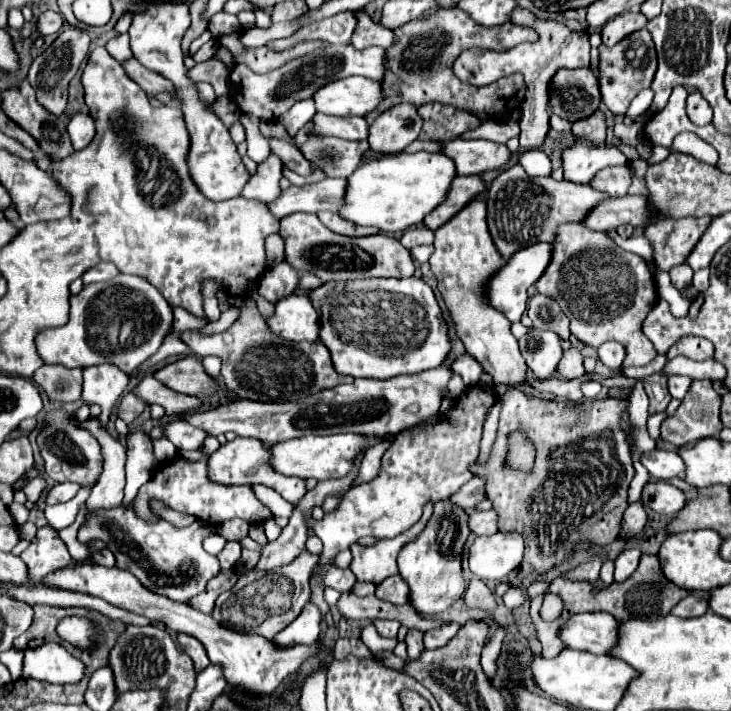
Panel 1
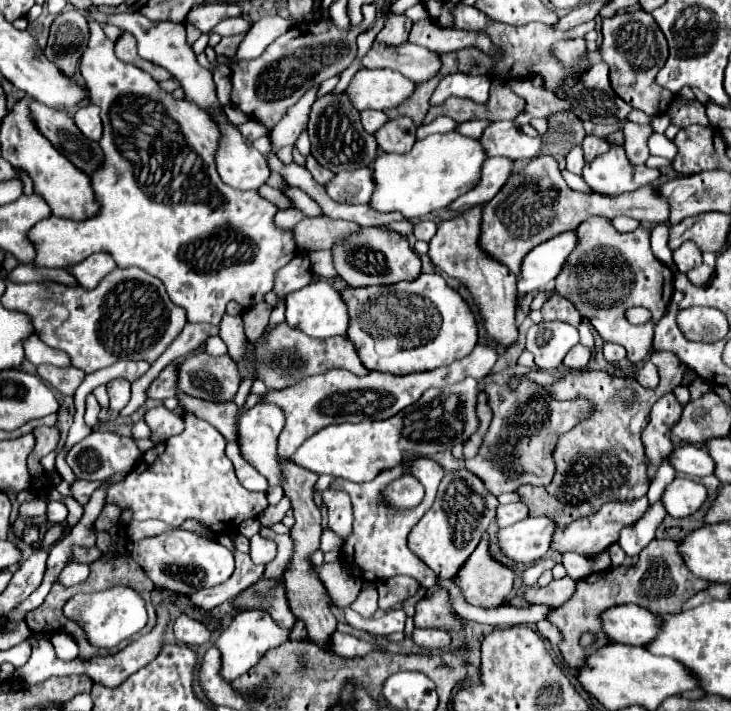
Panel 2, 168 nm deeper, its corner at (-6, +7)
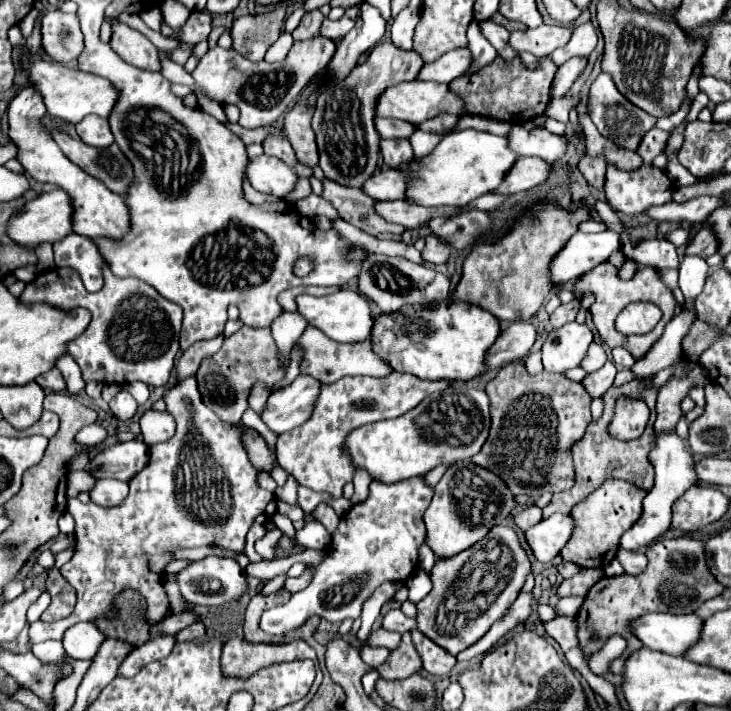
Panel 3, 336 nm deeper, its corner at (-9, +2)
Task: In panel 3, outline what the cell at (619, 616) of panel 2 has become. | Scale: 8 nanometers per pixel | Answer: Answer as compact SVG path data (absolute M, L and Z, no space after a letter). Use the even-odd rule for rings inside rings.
M648 613L632 621L632 633L652 651L668 655L682 655L696 643L702 619L692 615L664 615Z

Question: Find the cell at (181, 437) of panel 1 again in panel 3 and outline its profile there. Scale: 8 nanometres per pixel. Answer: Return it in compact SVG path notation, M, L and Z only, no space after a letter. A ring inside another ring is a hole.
M148 409L140 417L140 427L142 427L142 437L148 445L168 441L176 431L174 417L166 411L154 411L154 409Z

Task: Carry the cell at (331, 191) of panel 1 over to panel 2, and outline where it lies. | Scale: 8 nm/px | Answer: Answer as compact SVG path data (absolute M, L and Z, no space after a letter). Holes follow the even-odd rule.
M371 168L339 172L325 188L327 194L337 202L367 204L373 194L373 172Z

